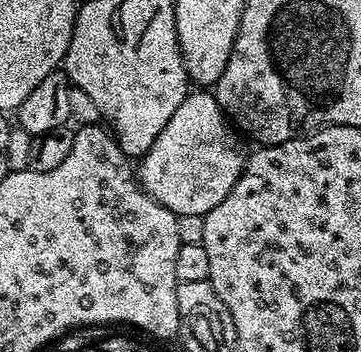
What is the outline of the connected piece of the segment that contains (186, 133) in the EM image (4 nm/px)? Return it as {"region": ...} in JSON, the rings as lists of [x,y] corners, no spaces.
{"region":[[[207,90],[190,91],[169,118],[169,123],[165,124],[165,128],[158,134],[153,147],[140,159],[137,166],[140,186],[151,198],[174,212],[176,217],[185,215],[202,217],[229,194],[246,166],[247,156],[246,153],[243,154],[238,137],[240,138],[240,135],[232,125],[229,125],[229,120],[214,93]]]}

